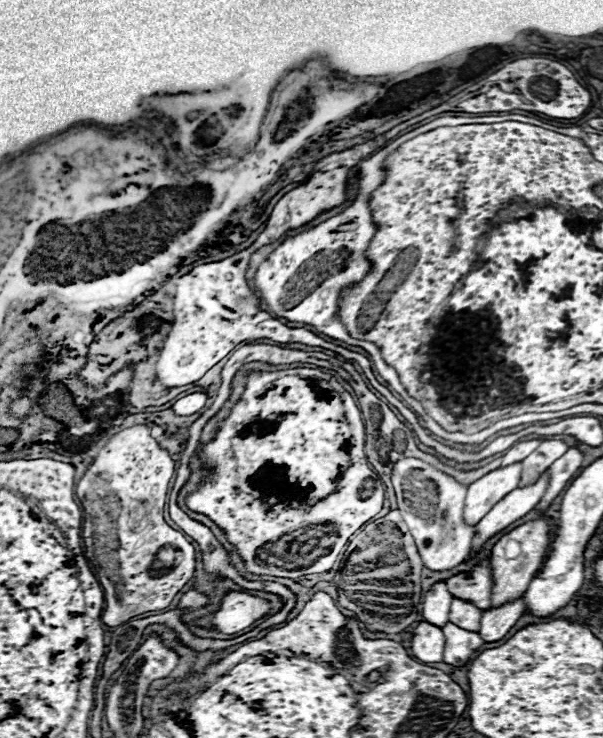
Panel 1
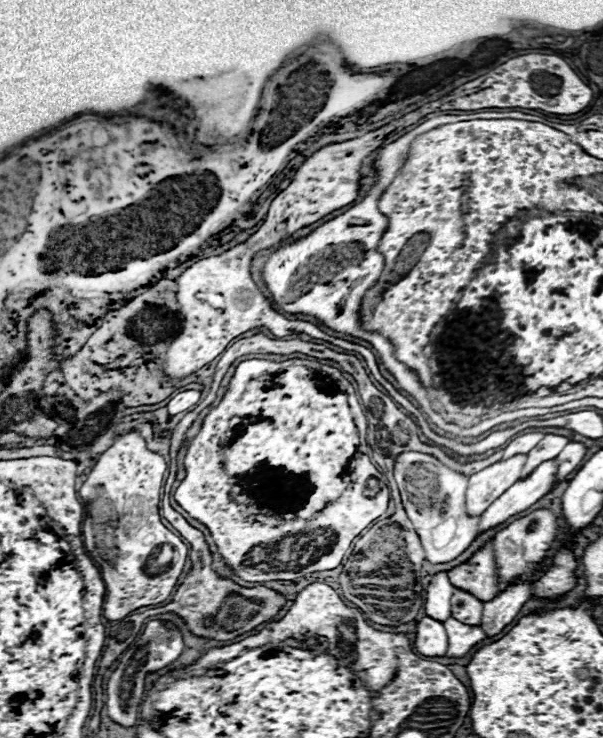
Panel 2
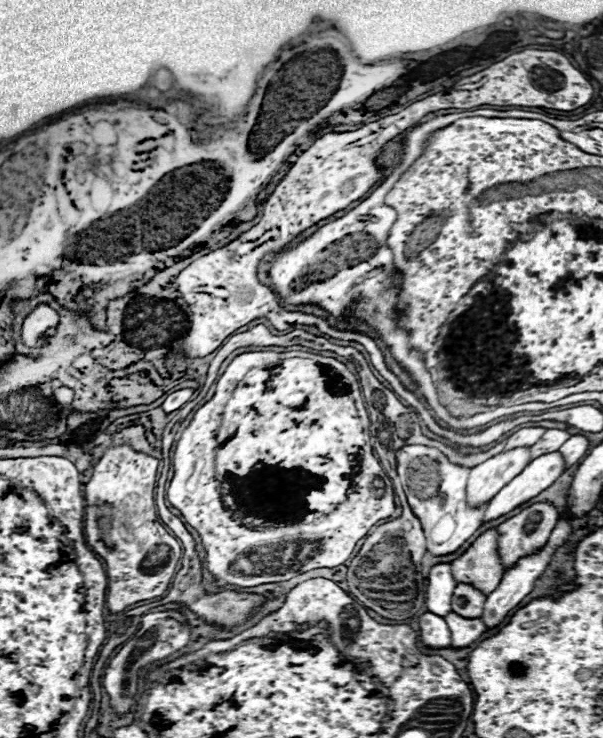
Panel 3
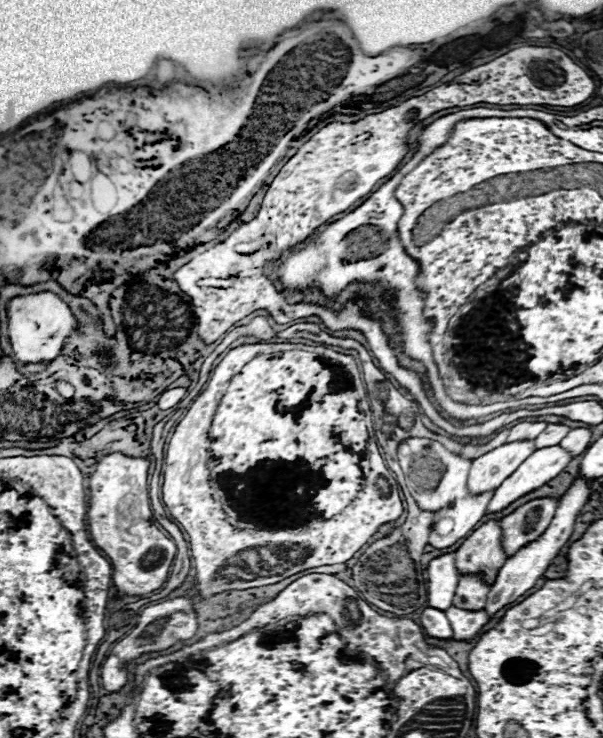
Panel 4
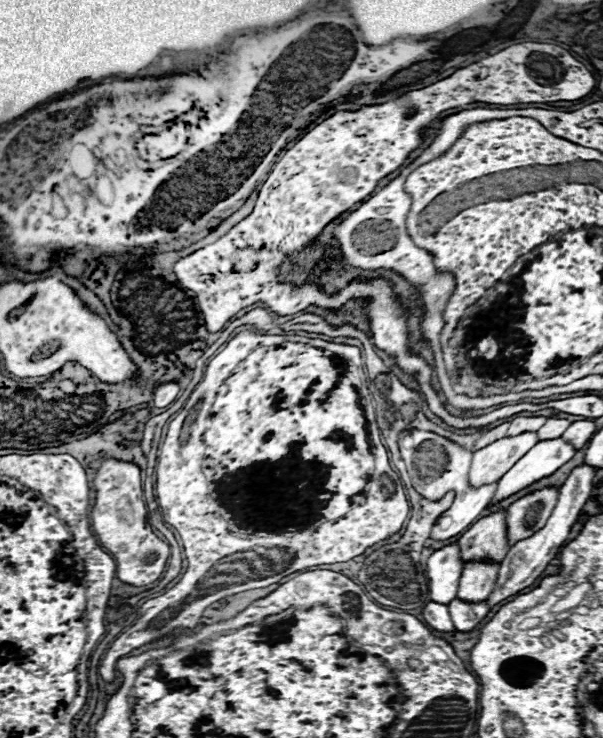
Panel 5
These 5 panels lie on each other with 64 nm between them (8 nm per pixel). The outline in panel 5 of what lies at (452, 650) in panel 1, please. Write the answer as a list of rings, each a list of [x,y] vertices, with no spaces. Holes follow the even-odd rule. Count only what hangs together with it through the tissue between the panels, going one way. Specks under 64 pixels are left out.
[[[454,598],[448,604],[454,628],[458,632],[468,632],[472,628],[476,628],[480,624],[480,620],[488,614],[490,606],[488,602],[462,602],[458,598]]]

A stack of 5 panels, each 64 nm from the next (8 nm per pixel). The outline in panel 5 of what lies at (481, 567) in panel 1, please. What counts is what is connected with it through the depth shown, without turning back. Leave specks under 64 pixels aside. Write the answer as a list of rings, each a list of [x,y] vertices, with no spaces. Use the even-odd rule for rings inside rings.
[[[496,510],[488,516],[480,518],[466,530],[458,540],[462,560],[476,560],[476,558],[490,558],[500,562],[510,544],[508,544],[508,528],[506,528],[506,512]]]

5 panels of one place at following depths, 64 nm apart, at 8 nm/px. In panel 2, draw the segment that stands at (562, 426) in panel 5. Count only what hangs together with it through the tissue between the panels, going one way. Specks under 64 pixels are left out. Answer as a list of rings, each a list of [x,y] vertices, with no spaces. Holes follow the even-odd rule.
[[[546,434],[544,440],[542,440],[534,450],[528,452],[528,460],[526,460],[526,464],[524,464],[522,478],[524,478],[526,474],[530,474],[530,472],[538,466],[538,462],[544,462],[544,460],[548,460],[548,458],[556,458],[556,456],[560,454],[560,450],[566,446],[566,442],[568,442],[566,436]]]

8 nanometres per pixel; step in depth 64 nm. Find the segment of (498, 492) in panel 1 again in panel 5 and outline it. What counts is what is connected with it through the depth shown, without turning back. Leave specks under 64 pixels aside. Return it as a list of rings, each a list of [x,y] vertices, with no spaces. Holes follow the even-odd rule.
[[[536,432],[518,434],[518,436],[504,436],[490,446],[476,450],[472,456],[470,468],[470,484],[482,486],[500,480],[518,458],[522,458],[534,444],[538,442]]]

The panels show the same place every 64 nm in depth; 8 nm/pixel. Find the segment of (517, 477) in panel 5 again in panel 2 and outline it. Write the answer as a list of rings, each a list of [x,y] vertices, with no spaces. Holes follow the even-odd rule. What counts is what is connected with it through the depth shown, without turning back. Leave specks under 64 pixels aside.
[[[556,458],[542,462],[526,478],[514,482],[514,486],[510,486],[510,490],[502,494],[502,522],[530,508],[536,500],[540,500],[552,488],[558,472],[556,466],[558,466]]]

